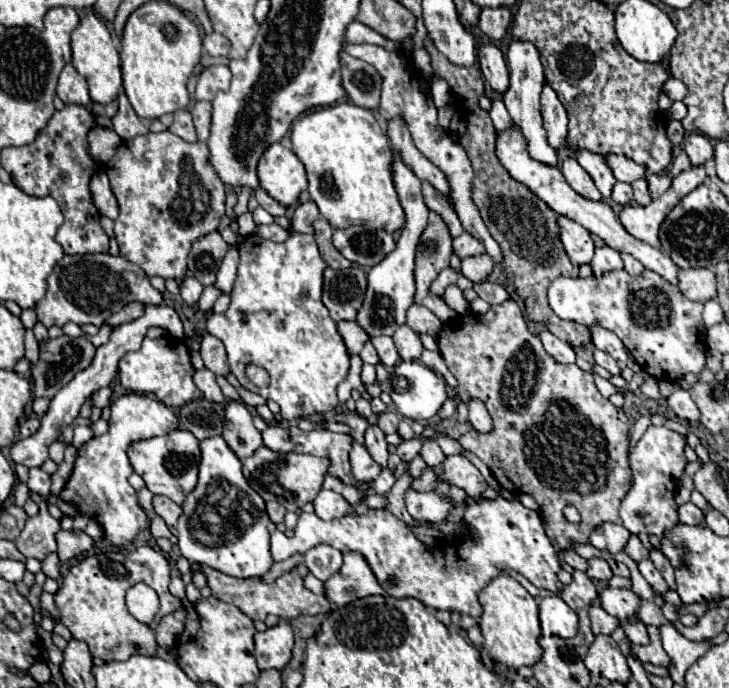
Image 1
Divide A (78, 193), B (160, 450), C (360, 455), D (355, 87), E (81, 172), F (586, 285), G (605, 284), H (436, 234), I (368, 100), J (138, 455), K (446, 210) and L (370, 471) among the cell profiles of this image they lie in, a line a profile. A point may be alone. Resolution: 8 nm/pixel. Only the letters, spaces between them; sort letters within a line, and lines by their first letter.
A E
B J
C L
D I
F G
H
K

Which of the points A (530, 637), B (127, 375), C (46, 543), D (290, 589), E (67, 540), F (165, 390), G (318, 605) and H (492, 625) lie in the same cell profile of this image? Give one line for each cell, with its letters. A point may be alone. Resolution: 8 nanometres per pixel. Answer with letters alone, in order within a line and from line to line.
A H
B F
C
D G
E

